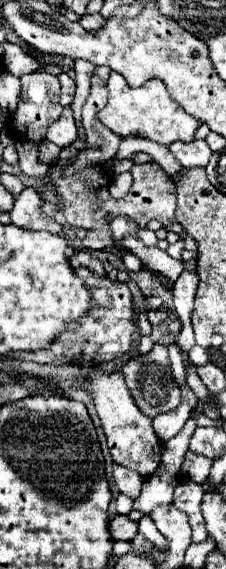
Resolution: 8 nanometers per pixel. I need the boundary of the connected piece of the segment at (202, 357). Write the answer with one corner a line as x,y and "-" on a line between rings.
194,345
194,347
188,351
188,357
190,357
190,361
192,361
194,365
204,365
204,363
208,363
208,353
206,353
206,349
200,347
200,345

